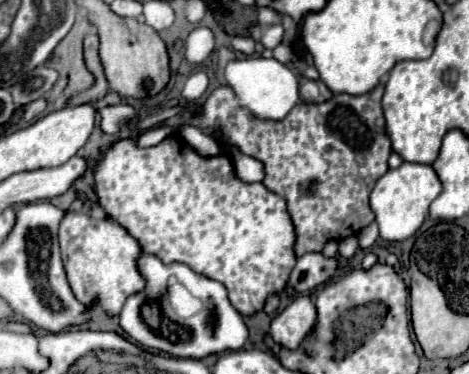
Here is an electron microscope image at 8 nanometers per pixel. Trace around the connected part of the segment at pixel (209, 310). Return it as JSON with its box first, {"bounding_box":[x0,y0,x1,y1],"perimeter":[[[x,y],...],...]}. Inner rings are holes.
{"bounding_box":[121,254,247,358],"perimeter":[[[141,254],[139,258],[139,270],[143,272],[147,286],[141,294],[129,296],[123,310],[121,310],[121,328],[141,346],[155,348],[161,352],[167,352],[177,358],[205,358],[209,354],[219,354],[225,350],[241,350],[247,342],[247,326],[241,318],[241,314],[231,306],[227,298],[227,290],[221,282],[211,280],[207,276],[201,276],[193,272],[187,264],[163,264],[157,256]],[[169,276],[177,276],[183,288],[197,300],[201,300],[203,308],[197,314],[181,316],[173,310],[169,292],[167,292],[167,280]]]}

